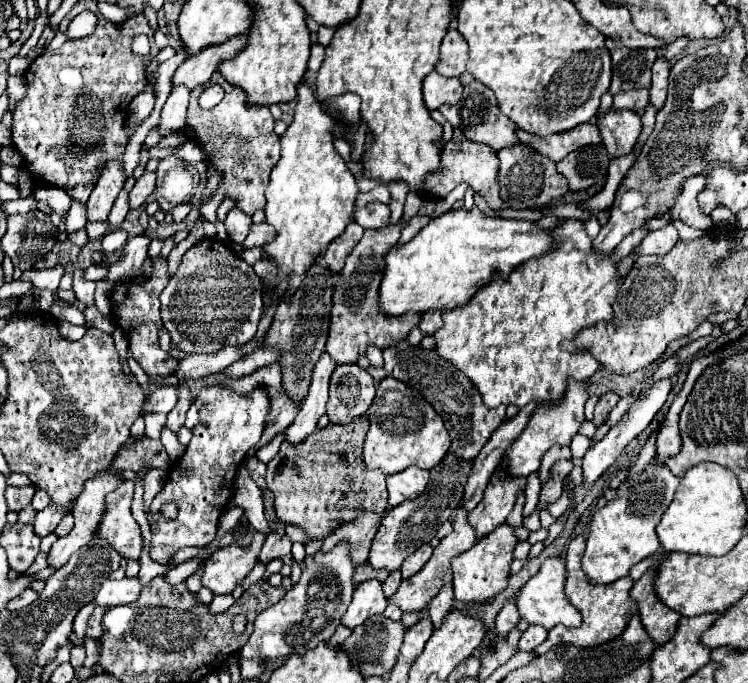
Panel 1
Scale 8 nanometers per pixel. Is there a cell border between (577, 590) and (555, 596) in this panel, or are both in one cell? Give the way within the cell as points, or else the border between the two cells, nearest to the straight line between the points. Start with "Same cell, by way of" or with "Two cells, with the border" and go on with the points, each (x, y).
Two cells, with the border (549, 631), (557, 625), (564, 625), (568, 628), (577, 628), (582, 625), (582, 613), (570, 602), (565, 591), (567, 568), (564, 556)

